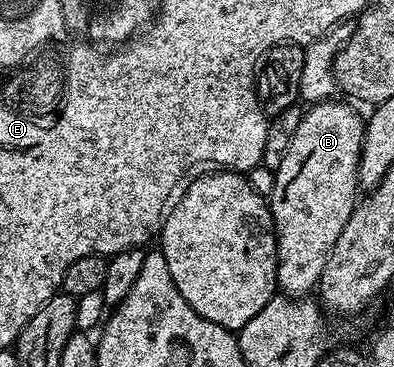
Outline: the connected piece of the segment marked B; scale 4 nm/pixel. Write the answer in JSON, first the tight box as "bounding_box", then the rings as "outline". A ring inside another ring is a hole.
{"bounding_box":[268,100,365,298],"outline":[[[333,100],[311,105],[303,113],[300,127],[284,154],[284,162],[280,162],[273,173],[274,189],[268,192],[268,200],[278,239],[277,287],[287,296],[302,298],[317,289],[318,280],[324,274],[324,262],[328,262],[328,254],[332,254],[332,246],[336,246],[340,230],[348,226],[348,218],[360,199],[358,167],[362,157],[365,121],[354,112],[353,105],[346,104]]]}

